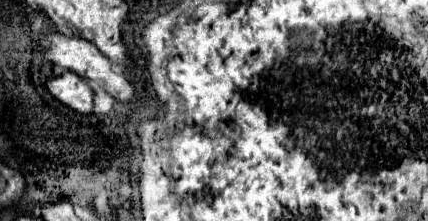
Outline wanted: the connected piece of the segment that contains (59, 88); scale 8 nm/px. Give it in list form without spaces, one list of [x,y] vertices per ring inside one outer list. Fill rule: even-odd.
[[[63,73],[55,79],[49,79],[47,89],[55,99],[75,109],[77,113],[85,113],[85,115],[93,113],[95,91],[89,87],[89,83],[83,77],[77,77],[77,73]]]

